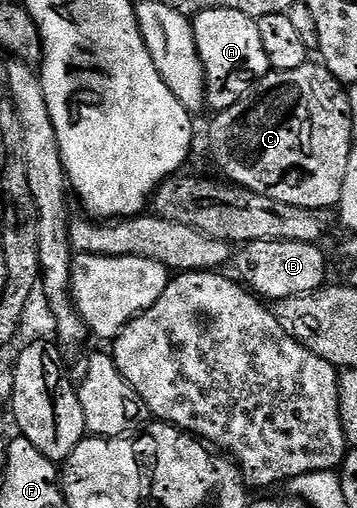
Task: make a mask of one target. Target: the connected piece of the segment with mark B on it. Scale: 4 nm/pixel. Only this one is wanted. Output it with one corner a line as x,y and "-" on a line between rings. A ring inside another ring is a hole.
254,240
251,244
241,245
233,257
233,267
238,267
237,279
251,292
257,294
263,301
277,302
293,296
303,296
314,292
327,283
326,256
318,244
296,242
295,240

